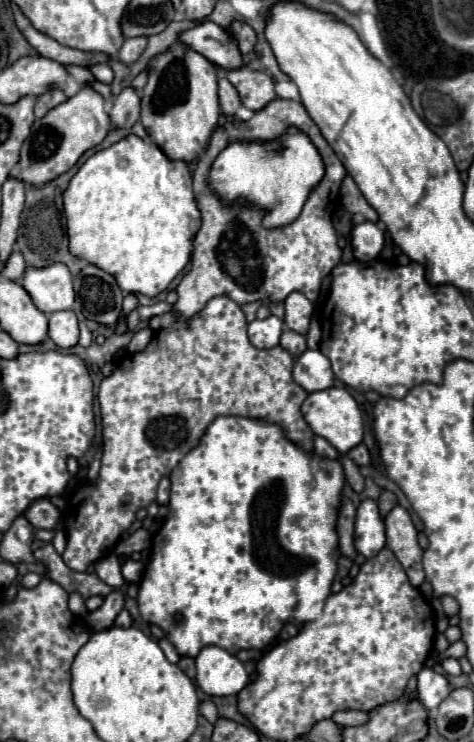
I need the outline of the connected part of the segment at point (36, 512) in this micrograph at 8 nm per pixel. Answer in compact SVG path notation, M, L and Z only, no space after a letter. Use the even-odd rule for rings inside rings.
M35 500L27 512L27 520L33 524L33 528L45 528L45 530L57 530L61 522L61 510L51 504L49 500Z

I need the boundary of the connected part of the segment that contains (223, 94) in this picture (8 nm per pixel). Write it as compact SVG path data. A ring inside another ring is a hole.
M219 72L219 104L221 104L223 114L227 114L227 116L233 116L237 112L237 108L241 106L237 90L221 72Z

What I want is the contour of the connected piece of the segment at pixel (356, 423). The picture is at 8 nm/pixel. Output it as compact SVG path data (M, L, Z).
M333 386L333 388L321 390L321 392L311 392L307 396L307 400L303 402L301 412L303 412L307 424L311 426L313 434L329 440L341 454L347 454L351 448L361 444L361 440L363 440L363 418L361 418L359 406L345 388Z

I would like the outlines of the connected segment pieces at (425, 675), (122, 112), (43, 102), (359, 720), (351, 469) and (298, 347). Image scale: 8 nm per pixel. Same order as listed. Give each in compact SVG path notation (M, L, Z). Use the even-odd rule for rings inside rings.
M421 668L417 674L419 684L417 684L417 696L419 700L427 706L427 710L435 710L451 692L451 684L447 676L435 672L433 668Z
M125 88L111 104L109 118L115 128L131 128L139 120L139 96L133 88Z
M51 88L45 94L41 94L35 102L35 118L43 118L51 108L59 106L61 102L65 102L67 96L63 94L61 88Z
M339 710L331 716L331 720L339 726L355 726L355 724L365 724L367 722L367 712L359 710Z
M341 456L341 466L343 466L343 472L345 472L345 478L347 482L351 484L351 488L355 492L361 492L363 490L363 476L359 472L359 466L349 458L349 456Z
M285 330L283 336L281 336L281 342L279 342L287 352L291 352L293 356L299 356L307 350L307 342L305 342L305 336L299 336L297 332L291 332L291 330Z

